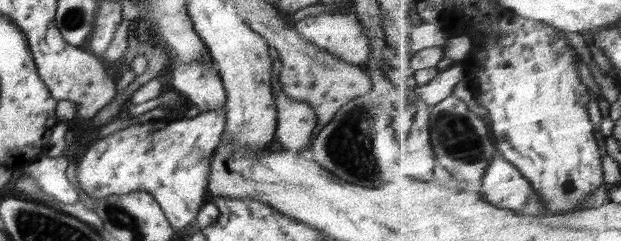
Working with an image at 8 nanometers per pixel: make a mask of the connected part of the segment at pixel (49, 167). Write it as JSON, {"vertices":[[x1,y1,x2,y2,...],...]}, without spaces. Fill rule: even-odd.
{"vertices":[[66,154,54,158,48,155,39,156,26,163,26,176,36,179,36,186,55,201,75,204,78,202,78,193,66,178,68,162]]}

